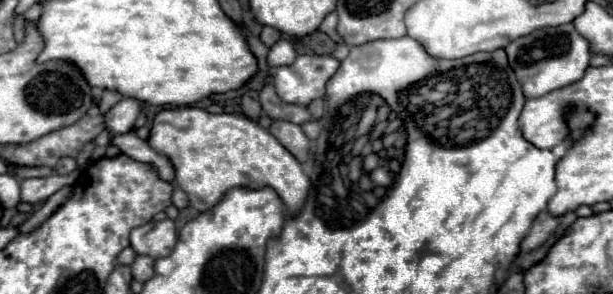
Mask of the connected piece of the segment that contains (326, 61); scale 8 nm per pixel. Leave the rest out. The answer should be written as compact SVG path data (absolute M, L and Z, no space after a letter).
M299 55L293 65L277 67L275 91L285 103L307 107L313 99L325 97L329 77L337 73L339 59L331 55Z

